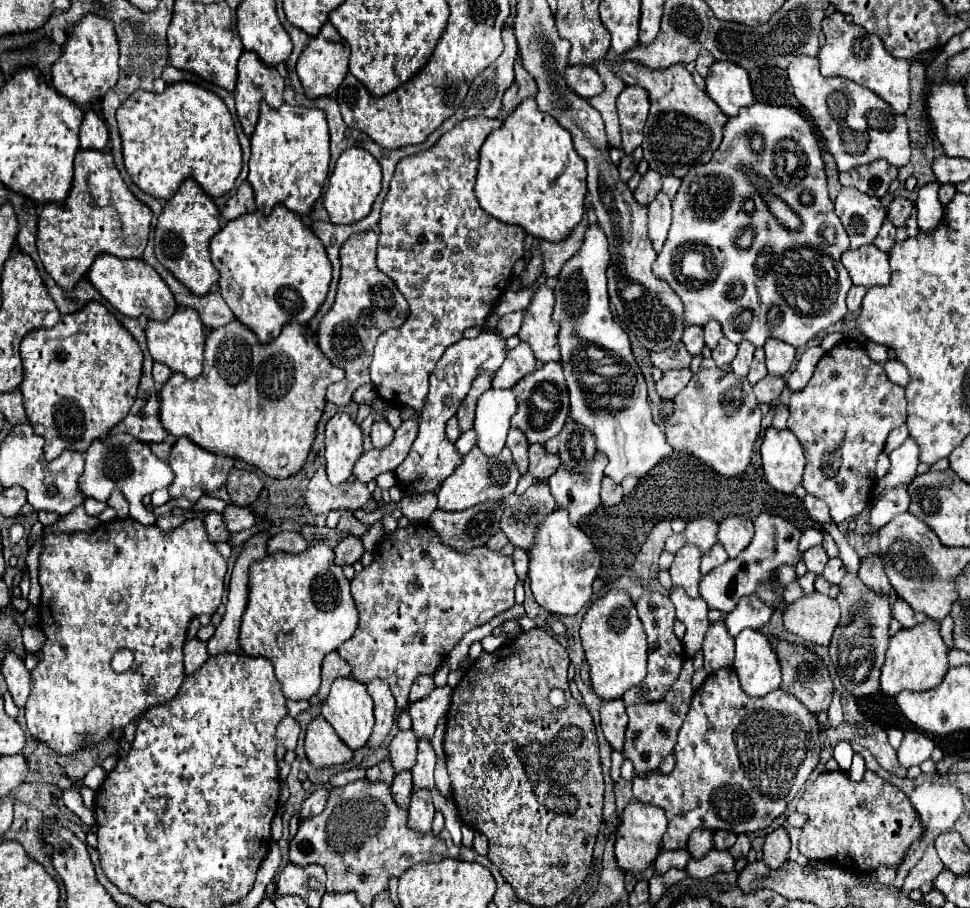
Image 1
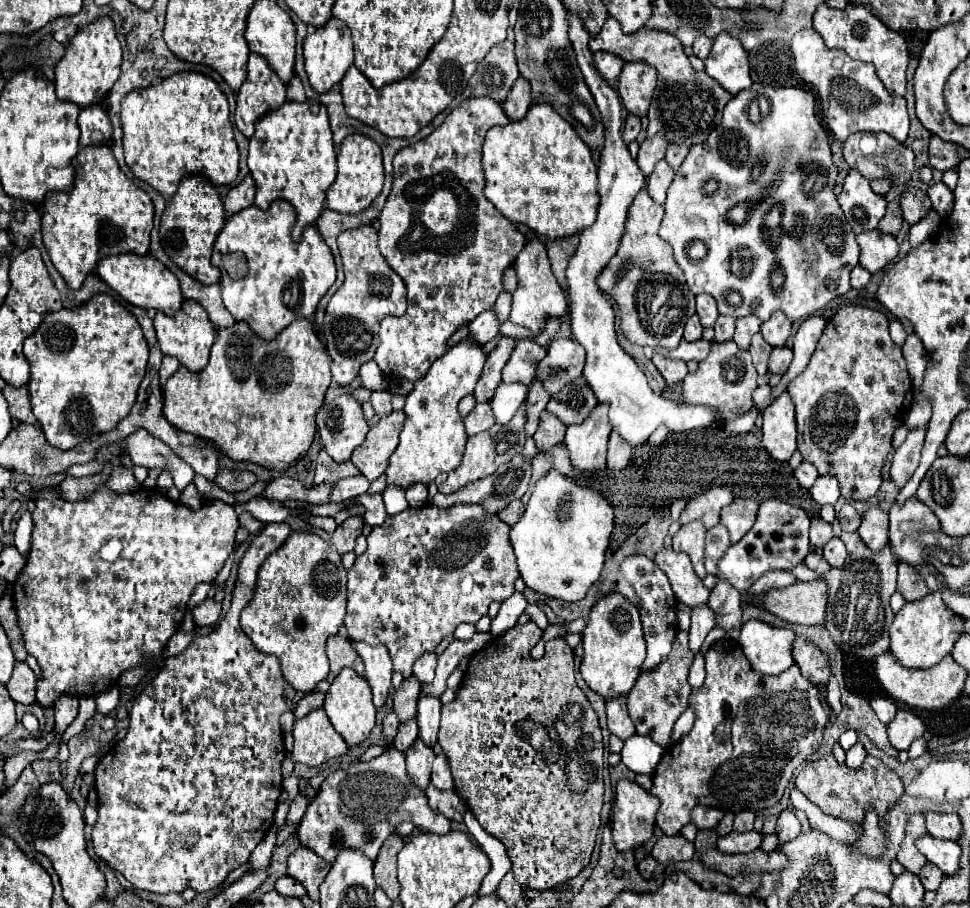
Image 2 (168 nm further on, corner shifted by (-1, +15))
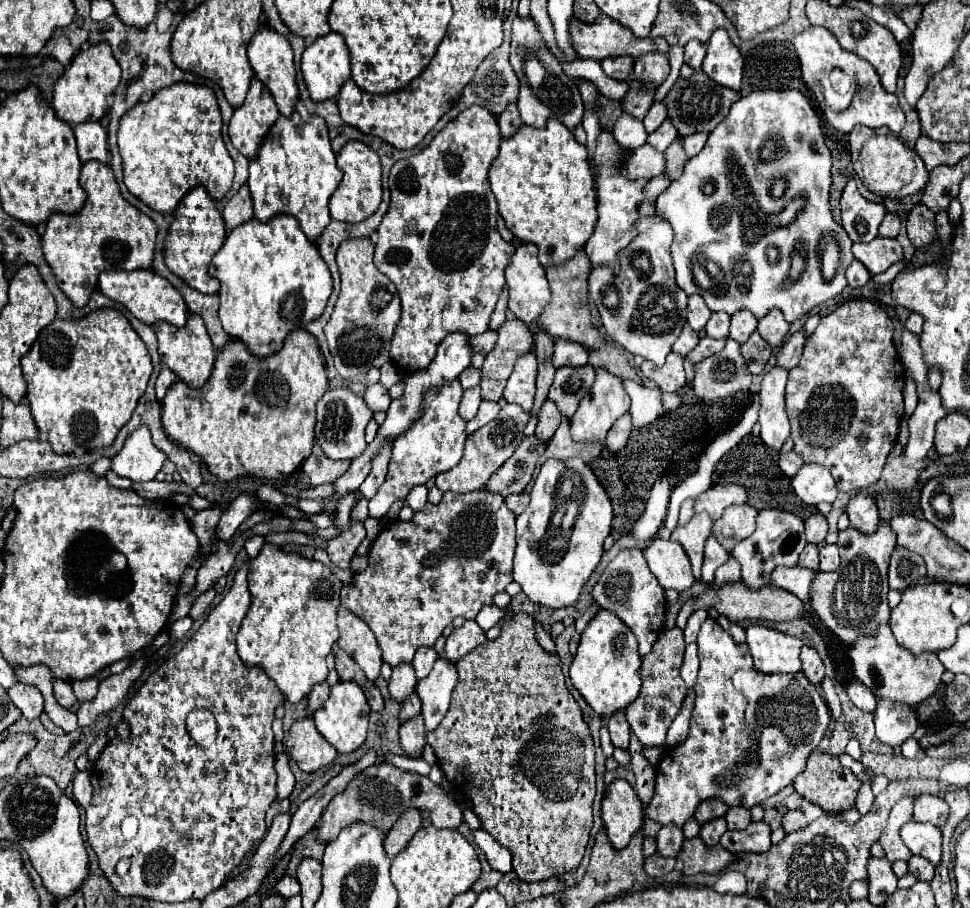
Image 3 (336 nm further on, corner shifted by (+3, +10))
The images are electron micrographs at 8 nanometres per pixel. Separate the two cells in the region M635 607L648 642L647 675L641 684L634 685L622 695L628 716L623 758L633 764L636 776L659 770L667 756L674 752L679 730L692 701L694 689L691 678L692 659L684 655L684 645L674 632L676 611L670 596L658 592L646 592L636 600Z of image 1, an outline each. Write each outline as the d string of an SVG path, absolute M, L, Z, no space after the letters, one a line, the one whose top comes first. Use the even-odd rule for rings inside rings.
M646 592L636 600L635 607L639 620L643 623L648 642L648 665L647 675L641 684L634 685L622 695L626 706L657 703L658 700L662 700L675 680L678 679L678 674L681 674L682 664L686 659L683 642L676 637L674 632L676 611L670 596L658 592Z
M686 658L682 664L681 674L678 674L678 679L675 680L662 700L658 700L657 703L626 706L628 725L622 754L624 759L633 764L636 776L659 770L662 761L674 752L679 730L689 711L694 694L694 689L691 687L693 673L692 659Z

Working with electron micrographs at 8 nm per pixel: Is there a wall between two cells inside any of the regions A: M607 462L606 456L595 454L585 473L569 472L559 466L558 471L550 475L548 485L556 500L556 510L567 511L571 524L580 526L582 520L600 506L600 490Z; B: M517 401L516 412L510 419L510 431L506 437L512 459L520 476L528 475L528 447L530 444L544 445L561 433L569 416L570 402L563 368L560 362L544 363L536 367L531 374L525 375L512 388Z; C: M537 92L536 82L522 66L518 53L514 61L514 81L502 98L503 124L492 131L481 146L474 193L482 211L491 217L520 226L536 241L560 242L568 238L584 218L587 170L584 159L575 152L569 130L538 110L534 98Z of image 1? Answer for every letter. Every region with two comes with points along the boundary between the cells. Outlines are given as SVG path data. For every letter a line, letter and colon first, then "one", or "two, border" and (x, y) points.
A: one
B: two, border (510, 428), (520, 430), (530, 443)
C: two, border (533, 97), (528, 96), (505, 115)

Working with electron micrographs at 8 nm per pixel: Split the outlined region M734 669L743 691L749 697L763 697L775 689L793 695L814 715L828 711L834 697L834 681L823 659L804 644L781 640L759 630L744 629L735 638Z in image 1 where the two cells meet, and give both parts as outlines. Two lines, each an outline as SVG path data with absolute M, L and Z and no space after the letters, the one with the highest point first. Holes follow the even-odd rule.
M744 629L735 638L734 669L749 697L763 697L779 688L782 673L777 656L759 630Z
M766 634L766 636L781 668L782 681L778 689L793 695L805 708L814 712L816 716L819 713L828 711L834 697L835 685L831 675L829 675L829 670L823 663L823 659L813 649L809 649L804 644L797 645L790 641L781 640L771 634Z

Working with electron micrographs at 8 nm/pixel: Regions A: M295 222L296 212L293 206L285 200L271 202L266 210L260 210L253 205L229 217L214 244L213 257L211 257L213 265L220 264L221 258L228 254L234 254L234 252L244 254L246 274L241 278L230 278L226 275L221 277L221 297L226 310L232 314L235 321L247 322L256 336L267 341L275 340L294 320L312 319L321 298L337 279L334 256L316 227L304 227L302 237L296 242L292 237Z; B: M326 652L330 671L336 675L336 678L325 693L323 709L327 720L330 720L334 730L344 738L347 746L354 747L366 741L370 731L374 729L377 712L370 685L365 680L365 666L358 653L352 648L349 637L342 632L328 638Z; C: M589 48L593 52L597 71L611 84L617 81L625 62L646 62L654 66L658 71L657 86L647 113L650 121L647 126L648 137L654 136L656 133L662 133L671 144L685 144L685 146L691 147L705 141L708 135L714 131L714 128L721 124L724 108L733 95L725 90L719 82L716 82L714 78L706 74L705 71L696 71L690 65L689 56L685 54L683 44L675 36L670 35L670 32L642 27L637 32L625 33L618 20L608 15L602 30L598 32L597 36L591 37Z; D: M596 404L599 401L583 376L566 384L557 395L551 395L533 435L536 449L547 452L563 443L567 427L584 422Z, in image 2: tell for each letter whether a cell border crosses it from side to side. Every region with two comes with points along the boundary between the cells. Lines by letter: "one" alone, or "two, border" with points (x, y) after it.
A: one
B: two, border (336, 675), (346, 666), (351, 667), (364, 677)
C: two, border (593, 53), (599, 50), (610, 51), (619, 55), (625, 61)
D: two, border (545, 411), (553, 413), (566, 427)

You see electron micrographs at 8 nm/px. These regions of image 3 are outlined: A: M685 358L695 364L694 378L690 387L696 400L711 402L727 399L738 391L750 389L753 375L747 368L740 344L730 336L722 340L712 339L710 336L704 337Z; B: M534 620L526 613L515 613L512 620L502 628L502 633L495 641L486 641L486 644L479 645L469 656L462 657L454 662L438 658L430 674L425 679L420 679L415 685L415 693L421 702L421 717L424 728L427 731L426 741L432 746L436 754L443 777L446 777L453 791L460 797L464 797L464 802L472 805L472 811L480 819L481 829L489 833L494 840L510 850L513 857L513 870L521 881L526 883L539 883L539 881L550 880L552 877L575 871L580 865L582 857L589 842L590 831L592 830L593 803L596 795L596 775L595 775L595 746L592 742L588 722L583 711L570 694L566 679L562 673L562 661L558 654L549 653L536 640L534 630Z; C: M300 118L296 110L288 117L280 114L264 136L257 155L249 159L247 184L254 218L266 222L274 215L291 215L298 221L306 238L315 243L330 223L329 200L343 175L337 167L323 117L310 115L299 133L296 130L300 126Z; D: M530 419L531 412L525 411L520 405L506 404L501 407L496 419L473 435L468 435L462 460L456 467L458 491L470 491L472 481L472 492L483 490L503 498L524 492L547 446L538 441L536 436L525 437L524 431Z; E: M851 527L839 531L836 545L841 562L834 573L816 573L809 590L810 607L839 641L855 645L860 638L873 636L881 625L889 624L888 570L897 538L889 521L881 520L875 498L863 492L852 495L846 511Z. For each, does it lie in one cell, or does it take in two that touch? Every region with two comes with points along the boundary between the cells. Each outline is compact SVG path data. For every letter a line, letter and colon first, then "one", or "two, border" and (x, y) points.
A: two, border (726, 339), (725, 344), (718, 352), (710, 354), (695, 364)
B: two, border (454, 662), (456, 682), (450, 693), (447, 711), (439, 723), (427, 732)
C: one
D: two, border (525, 438), (489, 477), (482, 487), (483, 489)
E: two, border (881, 520), (872, 535), (863, 535), (851, 526)

